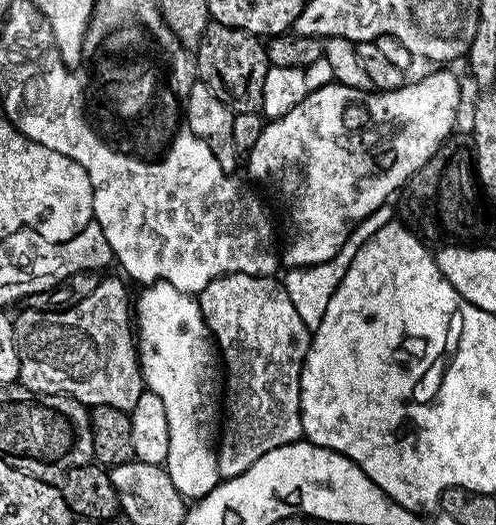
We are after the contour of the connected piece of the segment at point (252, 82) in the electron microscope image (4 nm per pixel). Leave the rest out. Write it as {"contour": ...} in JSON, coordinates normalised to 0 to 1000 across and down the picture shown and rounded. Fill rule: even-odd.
{"contour":[[[423,40],[393,91],[397,147],[413,156],[417,168],[425,168],[425,175],[433,175],[433,183],[442,183],[442,190],[450,190],[450,198],[458,198],[472,217],[516,217],[530,198],[530,152],[538,152],[544,128],[534,91],[536,82],[520,67]]]}

